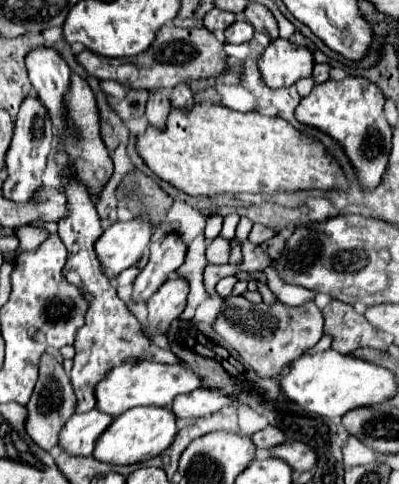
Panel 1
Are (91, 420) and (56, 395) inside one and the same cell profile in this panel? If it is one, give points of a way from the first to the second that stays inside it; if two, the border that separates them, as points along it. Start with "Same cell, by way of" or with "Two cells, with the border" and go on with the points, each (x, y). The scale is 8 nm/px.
Two cells, with the border (56, 451), (59, 430), (62, 428), (63, 422), (68, 421), (68, 419), (72, 417), (72, 415), (75, 412)

